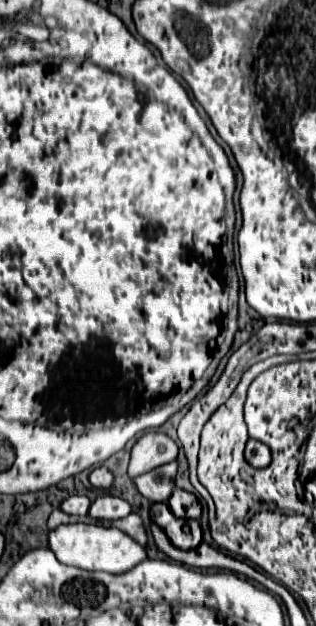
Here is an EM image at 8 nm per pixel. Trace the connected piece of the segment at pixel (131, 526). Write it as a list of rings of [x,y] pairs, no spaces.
[[[130,513],[128,517],[124,519],[118,519],[118,521],[112,521],[112,527],[118,527],[120,531],[124,531],[126,535],[130,535],[134,541],[138,541],[142,547],[146,547],[146,531],[142,527],[142,521],[136,513]]]

